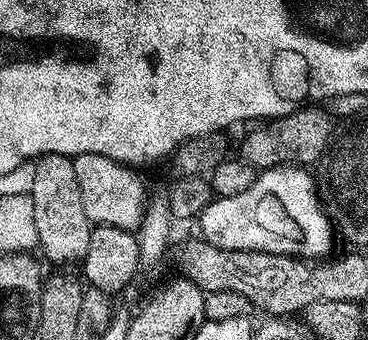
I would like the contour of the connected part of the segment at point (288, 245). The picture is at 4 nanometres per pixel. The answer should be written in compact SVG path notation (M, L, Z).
M285 166L282 168L266 168L257 175L254 186L242 194L233 196L216 196L206 206L206 210L198 218L203 243L213 244L222 250L238 250L239 252L273 252L283 256L299 256L301 258L324 258L332 248L334 229L320 207L320 198L316 195L316 181L313 173L304 166Z

